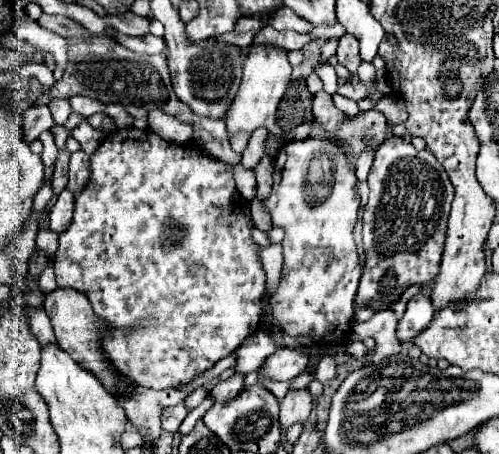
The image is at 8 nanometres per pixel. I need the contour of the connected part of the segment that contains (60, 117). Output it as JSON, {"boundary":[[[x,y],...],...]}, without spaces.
{"boundary":[[[49,99],[49,109],[53,113],[55,123],[59,123],[59,125],[63,125],[71,113],[69,99]]]}

